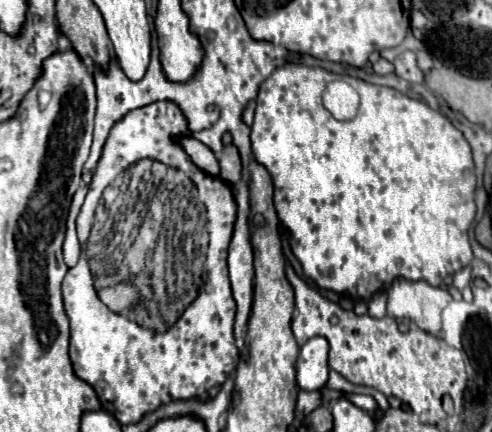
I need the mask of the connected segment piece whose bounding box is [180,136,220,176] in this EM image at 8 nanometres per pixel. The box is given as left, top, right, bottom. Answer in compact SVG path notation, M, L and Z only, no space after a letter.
M184 136L180 142L182 142L184 150L188 152L188 156L192 158L192 162L194 162L200 170L204 170L204 172L210 174L210 176L218 176L218 172L220 172L218 160L216 160L214 152L212 152L206 144L202 144L200 140L196 140L196 138L192 138L192 136Z

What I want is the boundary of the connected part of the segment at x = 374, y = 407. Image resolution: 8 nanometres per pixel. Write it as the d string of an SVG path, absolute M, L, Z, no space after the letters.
M350 394L348 398L350 398L354 404L358 404L360 408L364 408L366 412L370 412L370 414L372 414L372 412L374 412L374 414L378 412L378 404L376 404L376 400L374 400L372 396L362 396L362 394L356 396L356 394Z

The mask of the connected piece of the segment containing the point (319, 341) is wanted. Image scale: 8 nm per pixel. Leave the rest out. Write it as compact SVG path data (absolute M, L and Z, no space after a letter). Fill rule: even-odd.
M322 336L310 338L296 362L296 382L302 390L320 390L328 382L328 340Z

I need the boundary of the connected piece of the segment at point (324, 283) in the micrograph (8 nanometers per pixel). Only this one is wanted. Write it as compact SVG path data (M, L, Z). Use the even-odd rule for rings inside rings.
M284 64L272 72L272 76L260 86L258 98L256 98L256 116L251 126L250 141L255 160L258 160L266 170L270 172L274 180L274 206L278 212L280 222L286 226L290 232L290 248L294 256L300 260L302 270L308 278L312 278L318 288L332 290L344 296L350 296L352 300L370 300L376 292L386 290L394 280L404 278L404 280L424 280L432 286L442 284L442 280L450 274L460 272L464 266L472 262L472 248L468 240L468 228L476 216L476 204L474 204L474 188L476 188L476 174L474 174L474 162L472 162L472 152L470 146L464 138L464 134L440 112L432 110L426 102L420 102L416 98L408 98L406 94L386 88L386 86L376 86L368 84L360 78L352 78L348 74L334 74L322 68L310 68L304 64ZM332 80L346 80L360 92L360 110L354 120L336 120L330 116L328 110L322 106L322 92L328 82Z

